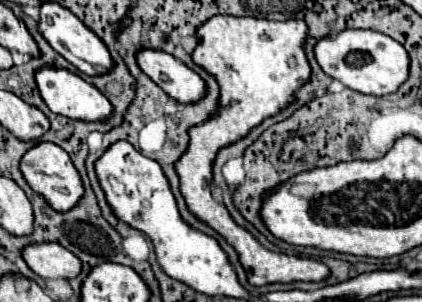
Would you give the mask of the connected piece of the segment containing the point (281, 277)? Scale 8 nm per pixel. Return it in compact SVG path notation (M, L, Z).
M213 16L209 18L205 24L199 26L197 30L197 36L201 38L201 42L197 44L195 52L193 52L193 60L195 64L203 66L209 74L213 74L219 82L219 88L221 88L221 108L219 108L219 114L213 116L209 122L201 124L201 126L193 126L189 130L189 136L191 136L191 144L187 148L187 152L181 156L181 160L175 164L175 170L179 174L179 180L181 180L181 194L187 202L187 208L203 222L207 222L213 230L217 230L239 254L239 260L243 264L243 268L247 270L247 276L249 276L249 282L253 286L263 286L263 284L273 284L273 282L323 282L331 276L331 270L323 264L323 262L317 262L317 260L311 260L311 258L299 258L299 256L287 256L287 254L281 254L281 252L271 252L267 248L263 248L257 238L253 238L253 234L239 226L229 210L225 208L223 202L215 202L213 196L211 196L211 182L213 182L213 162L215 162L215 156L221 148L229 146L229 144L235 144L239 142L241 138L245 138L255 126L259 126L263 120L271 118L271 116L277 116L283 108L291 106L295 100L297 100L297 92L299 88L309 82L311 78L311 66L309 66L309 60L305 56L305 40L307 40L307 26L303 20L285 20L285 22L273 22L273 20L265 20L265 18L253 18L253 16L247 16L247 18L235 18L235 16Z

